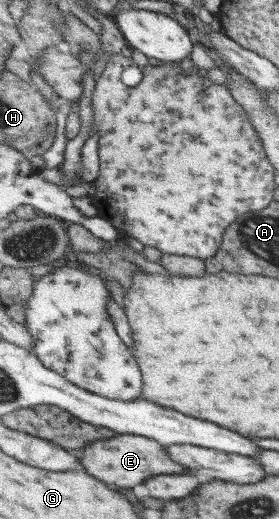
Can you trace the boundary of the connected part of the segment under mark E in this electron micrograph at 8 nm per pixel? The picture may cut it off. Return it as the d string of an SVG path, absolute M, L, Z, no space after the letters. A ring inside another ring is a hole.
M118 433L106 440L96 440L77 453L79 462L89 474L111 486L121 488L130 489L132 486L138 486L146 478L158 476L158 474L188 474L190 472L186 466L172 459L167 447L160 441L144 435Z

